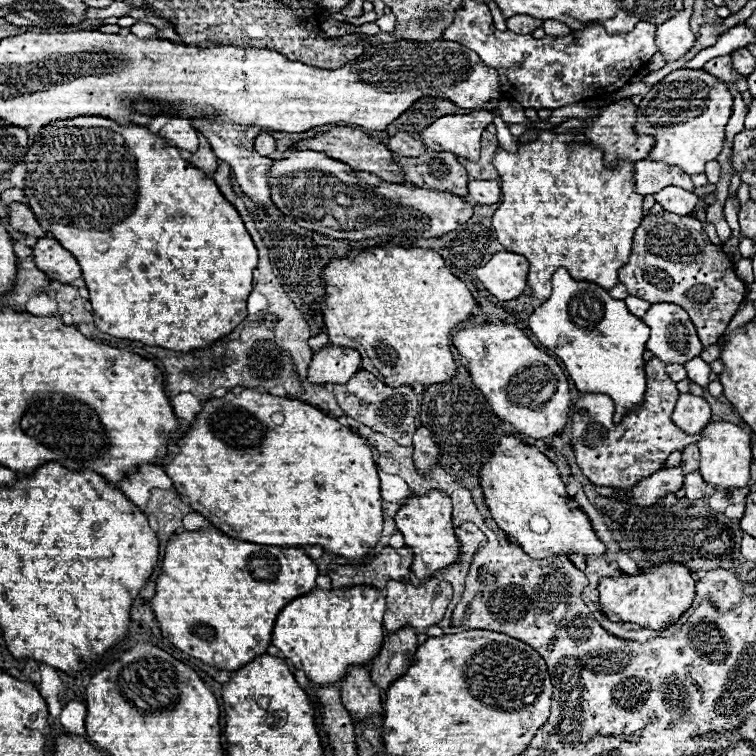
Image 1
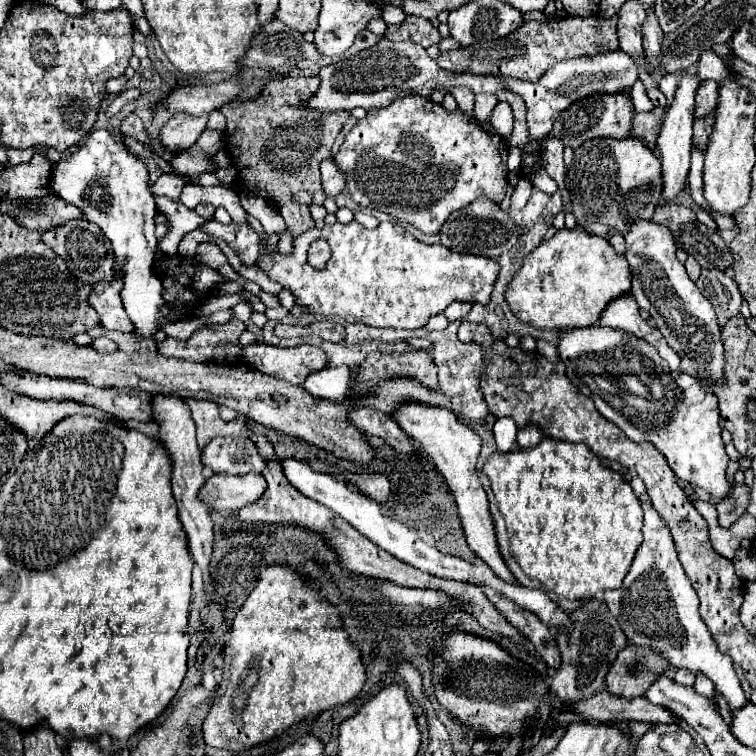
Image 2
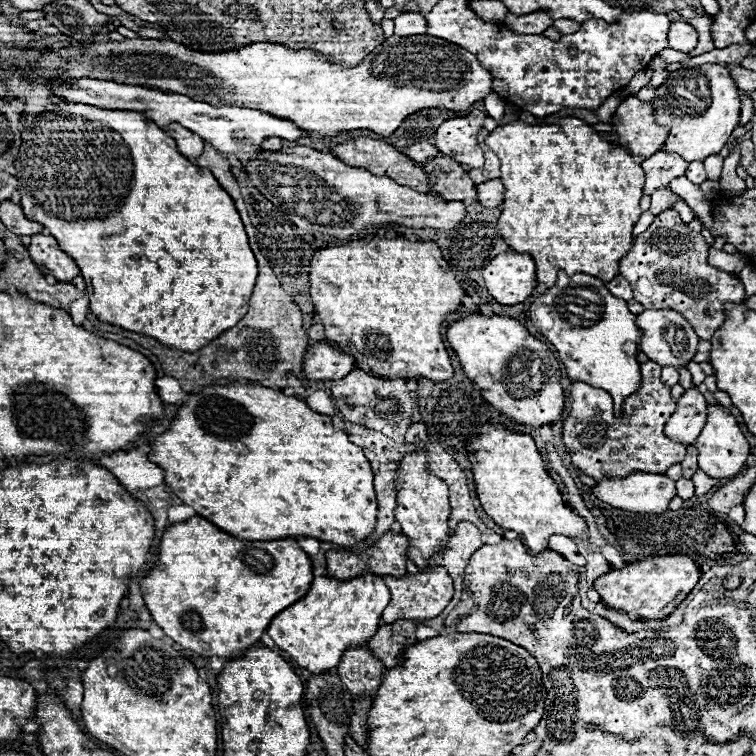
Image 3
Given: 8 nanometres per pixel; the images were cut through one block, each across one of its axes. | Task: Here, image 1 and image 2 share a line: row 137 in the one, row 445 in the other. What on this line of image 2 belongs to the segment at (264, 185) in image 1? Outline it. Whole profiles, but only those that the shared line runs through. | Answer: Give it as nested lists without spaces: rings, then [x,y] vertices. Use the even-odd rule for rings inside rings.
[[[218,436],[206,444],[200,454],[204,468],[214,474],[262,474],[268,466],[268,460],[258,452],[258,446],[250,438],[242,436]]]

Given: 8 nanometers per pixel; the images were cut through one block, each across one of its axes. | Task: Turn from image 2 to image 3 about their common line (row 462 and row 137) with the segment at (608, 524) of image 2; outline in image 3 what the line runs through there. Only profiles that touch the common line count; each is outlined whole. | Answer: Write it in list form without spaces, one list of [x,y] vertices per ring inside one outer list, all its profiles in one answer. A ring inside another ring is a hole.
[[[564,116],[552,124],[548,122],[542,122],[542,124],[526,124],[522,120],[514,120],[512,124],[506,124],[506,126],[498,126],[496,130],[492,130],[486,140],[484,140],[492,152],[498,154],[500,162],[502,162],[502,176],[500,180],[504,182],[504,188],[506,188],[506,196],[504,196],[504,202],[502,202],[502,214],[498,218],[498,228],[502,232],[502,238],[504,242],[516,250],[516,252],[526,252],[534,258],[536,262],[536,278],[540,284],[546,284],[546,286],[552,286],[554,280],[556,280],[556,274],[558,270],[564,270],[568,276],[572,274],[590,274],[590,276],[596,276],[604,282],[612,280],[616,274],[618,274],[618,262],[628,254],[628,250],[632,248],[632,228],[634,224],[638,222],[642,210],[638,208],[640,204],[640,198],[642,198],[642,190],[640,186],[644,186],[644,170],[640,170],[640,164],[634,162],[634,158],[622,148],[622,146],[614,146],[612,142],[604,140],[600,136],[600,132],[594,130],[594,126],[582,122],[580,118],[574,118],[574,116]]]

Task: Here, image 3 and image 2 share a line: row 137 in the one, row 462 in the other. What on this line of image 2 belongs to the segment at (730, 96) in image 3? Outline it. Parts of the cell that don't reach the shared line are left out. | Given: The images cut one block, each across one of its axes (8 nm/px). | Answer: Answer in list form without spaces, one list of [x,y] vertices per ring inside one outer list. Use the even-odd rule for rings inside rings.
[[[586,326],[586,328],[572,328],[572,330],[564,330],[562,338],[560,338],[560,346],[558,346],[560,358],[566,364],[566,374],[572,380],[572,384],[576,384],[588,398],[594,400],[596,410],[610,420],[612,424],[616,424],[622,432],[628,434],[628,438],[636,444],[644,444],[650,442],[654,444],[654,448],[658,452],[662,452],[668,460],[668,464],[672,466],[672,472],[676,474],[676,478],[692,484],[692,486],[700,486],[710,494],[710,502],[718,504],[720,500],[728,498],[732,492],[732,484],[728,482],[726,476],[726,468],[728,468],[728,454],[724,452],[724,442],[722,442],[722,426],[718,420],[718,400],[716,394],[710,392],[708,386],[700,384],[698,380],[694,380],[692,376],[678,376],[678,378],[670,378],[670,376],[660,376],[664,370],[664,362],[660,360],[658,352],[644,340],[638,338],[634,334],[628,332],[620,332],[620,330],[612,330],[612,328],[602,328],[602,326]],[[644,372],[652,372],[656,378],[660,378],[660,394],[654,396],[650,392],[650,384],[642,382],[642,374]],[[650,400],[658,400],[658,410],[648,410]]]

